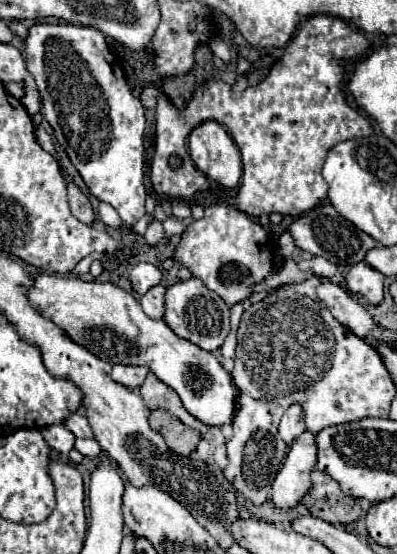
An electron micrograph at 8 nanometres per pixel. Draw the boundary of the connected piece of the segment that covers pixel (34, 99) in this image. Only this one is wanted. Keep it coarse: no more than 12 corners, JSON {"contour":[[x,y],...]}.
{"contour":[[36,88],[22,102],[31,115],[40,111],[40,97]]}

